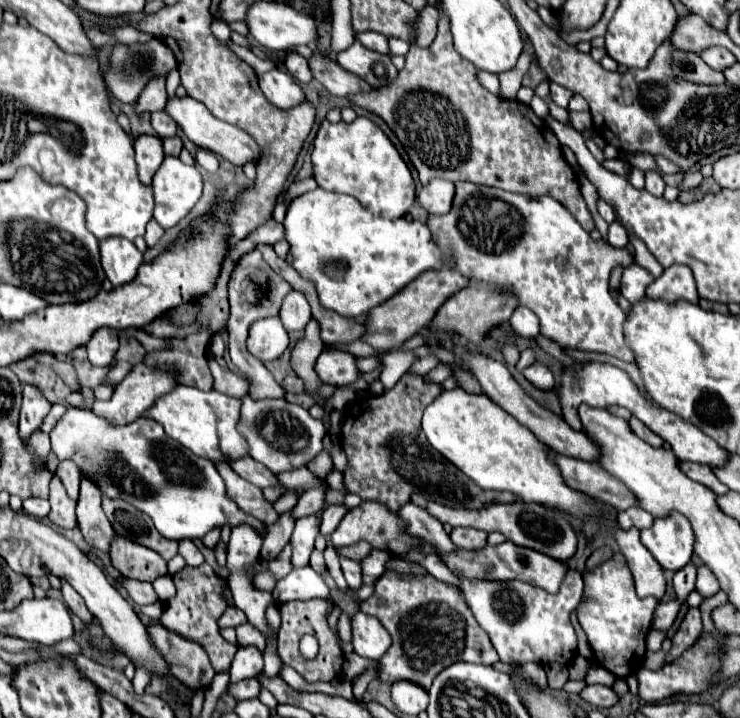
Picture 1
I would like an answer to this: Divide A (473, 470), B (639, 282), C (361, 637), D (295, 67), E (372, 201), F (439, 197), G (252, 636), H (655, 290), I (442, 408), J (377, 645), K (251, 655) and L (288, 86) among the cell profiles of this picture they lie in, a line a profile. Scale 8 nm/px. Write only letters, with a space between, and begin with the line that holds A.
A I
B
C J
D
E
F
G
H
K
L

